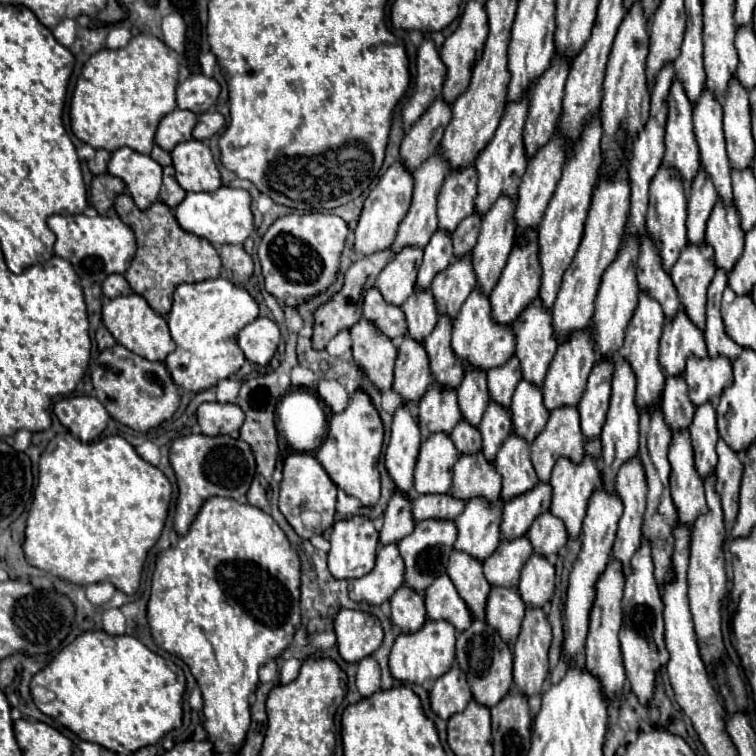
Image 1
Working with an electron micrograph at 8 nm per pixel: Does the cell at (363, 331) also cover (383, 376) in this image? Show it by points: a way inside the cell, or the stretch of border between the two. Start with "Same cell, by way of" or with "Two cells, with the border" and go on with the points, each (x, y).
Same cell, by way of (381, 377)

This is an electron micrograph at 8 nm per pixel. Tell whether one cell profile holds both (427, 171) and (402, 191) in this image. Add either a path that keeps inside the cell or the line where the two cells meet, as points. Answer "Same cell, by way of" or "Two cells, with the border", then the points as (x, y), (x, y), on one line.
Two cells, with the border (391, 249), (395, 235), (398, 233), (398, 228), (411, 206), (414, 187), (413, 171)

